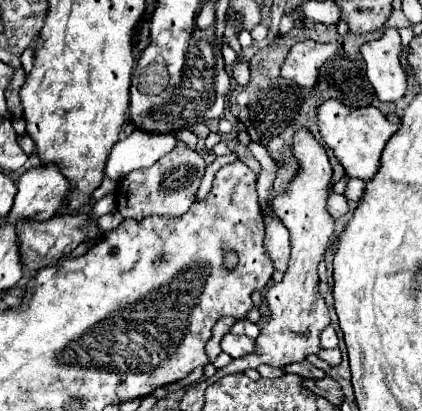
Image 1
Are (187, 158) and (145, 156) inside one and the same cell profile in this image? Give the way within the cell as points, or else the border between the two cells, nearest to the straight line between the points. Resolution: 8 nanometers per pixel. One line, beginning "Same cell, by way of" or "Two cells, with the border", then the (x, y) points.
Two cells, with the border (117, 183), (120, 183), (134, 170), (152, 167), (162, 156), (165, 156), (175, 148), (177, 141)

